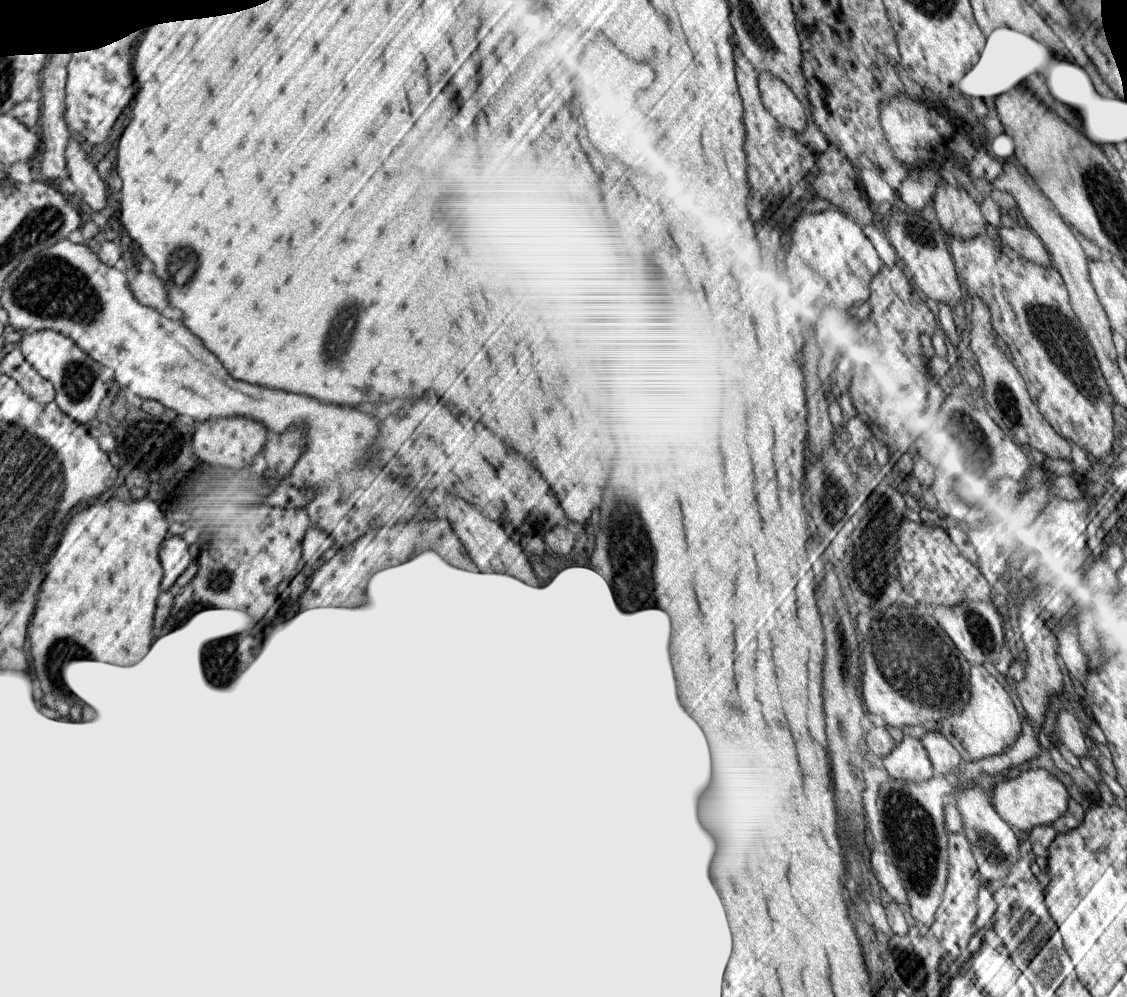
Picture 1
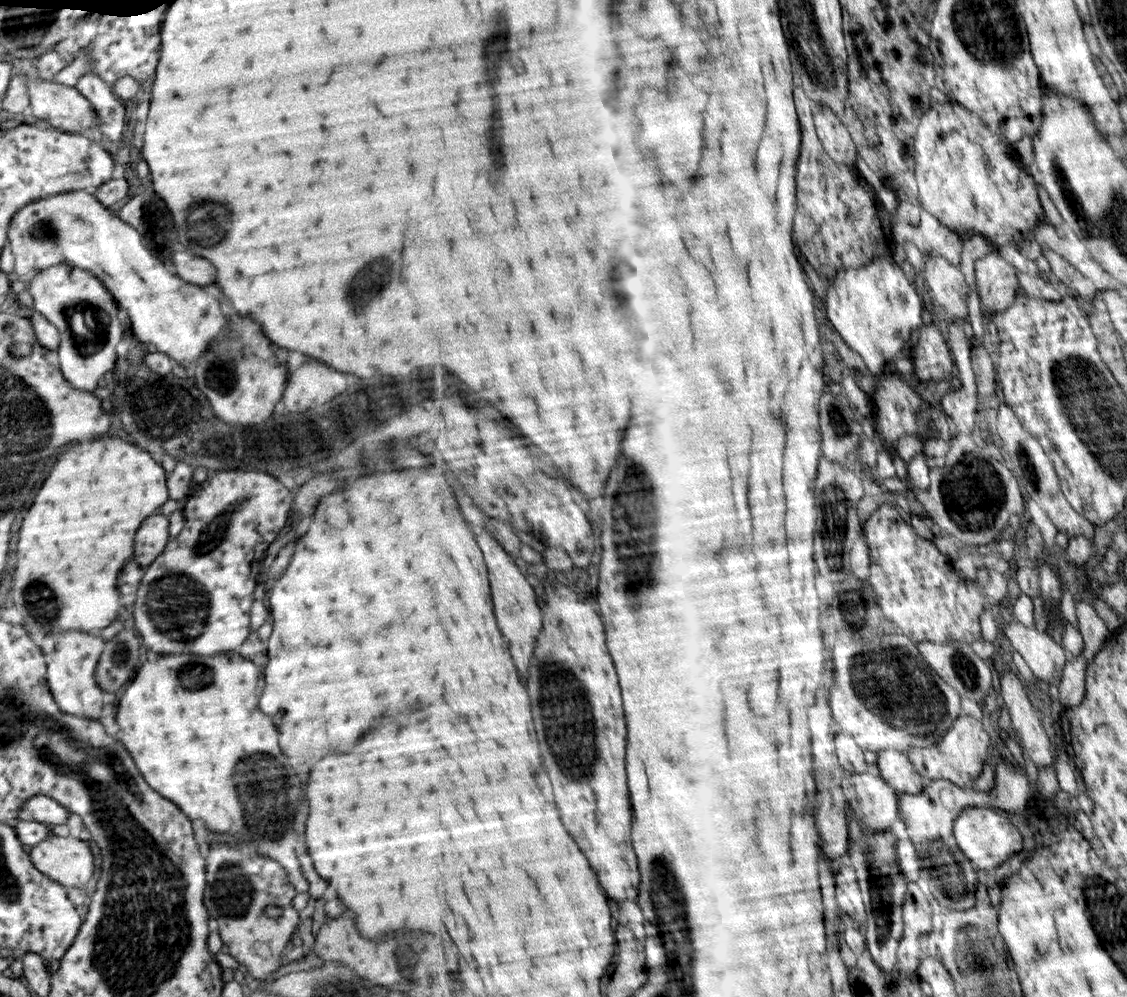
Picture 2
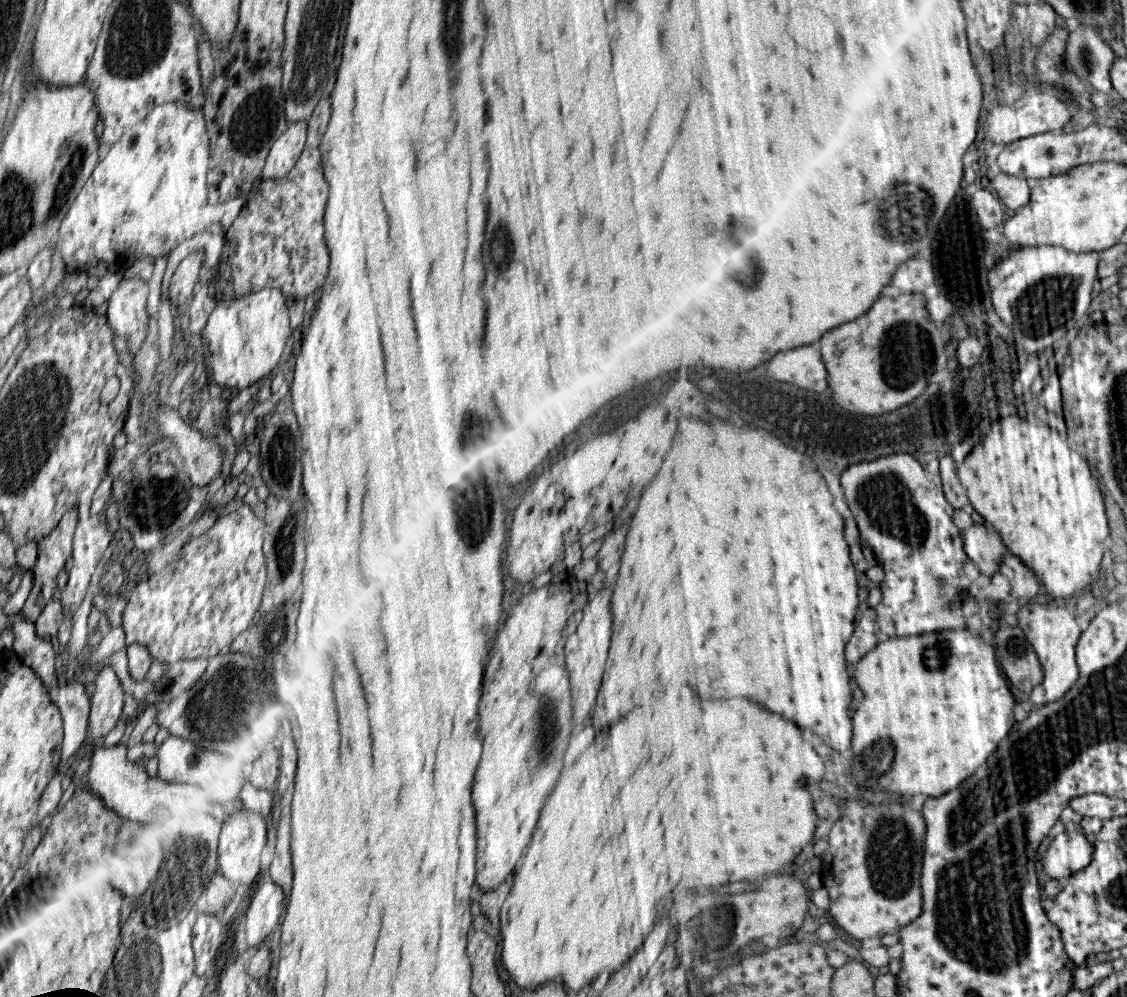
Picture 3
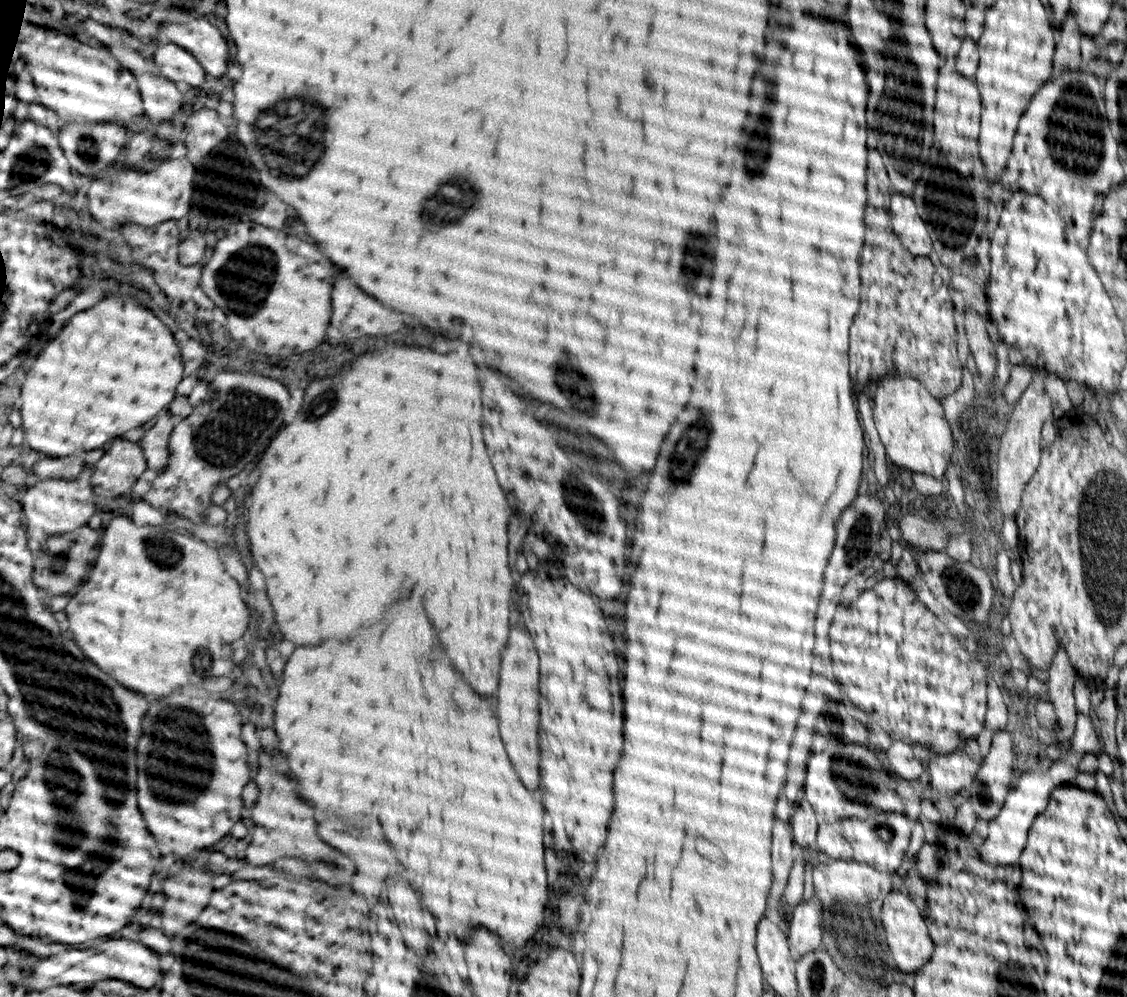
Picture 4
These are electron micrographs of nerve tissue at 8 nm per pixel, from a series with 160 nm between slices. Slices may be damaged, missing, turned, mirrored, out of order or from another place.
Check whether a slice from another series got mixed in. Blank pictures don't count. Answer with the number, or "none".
none

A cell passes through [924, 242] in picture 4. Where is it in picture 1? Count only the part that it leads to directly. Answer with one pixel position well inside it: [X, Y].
[781, 101]

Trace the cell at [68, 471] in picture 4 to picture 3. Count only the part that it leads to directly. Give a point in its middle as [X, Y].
[1025, 586]

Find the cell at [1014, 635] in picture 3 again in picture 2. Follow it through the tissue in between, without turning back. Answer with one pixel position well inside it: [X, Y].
[120, 656]

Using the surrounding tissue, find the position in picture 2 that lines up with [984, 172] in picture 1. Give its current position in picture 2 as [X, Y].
[1018, 213]

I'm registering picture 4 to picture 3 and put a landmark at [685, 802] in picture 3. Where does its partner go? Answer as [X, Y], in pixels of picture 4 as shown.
[382, 767]

